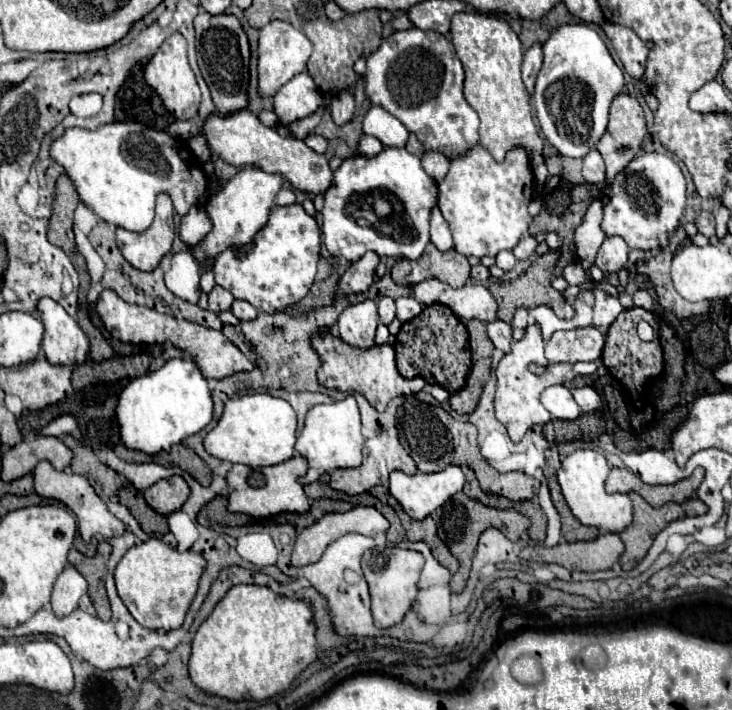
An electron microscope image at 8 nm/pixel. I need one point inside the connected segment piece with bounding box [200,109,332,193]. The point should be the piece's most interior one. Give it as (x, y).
(238, 138)

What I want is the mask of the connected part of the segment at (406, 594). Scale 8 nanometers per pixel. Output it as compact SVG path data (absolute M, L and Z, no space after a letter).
M386 547L386 549L368 549L362 557L362 571L370 587L372 597L372 617L376 627L392 627L404 619L412 607L418 593L418 577L424 567L424 555L412 549Z

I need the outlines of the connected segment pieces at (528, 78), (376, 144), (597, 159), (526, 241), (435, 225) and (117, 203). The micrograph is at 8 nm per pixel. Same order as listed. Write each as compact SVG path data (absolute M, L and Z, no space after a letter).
M536 43L524 53L524 65L522 65L522 79L528 89L528 95L534 93L534 81L540 67L542 67L542 45Z
M364 135L364 137L362 137L362 141L360 141L360 147L358 147L358 151L360 151L362 155L368 155L368 157L372 157L374 153L380 153L380 151L382 151L382 143L380 143L376 137Z
M592 147L592 149L588 151L588 155L584 157L582 177L584 177L588 183L596 183L596 185L600 185L600 183L604 181L604 159L602 159L602 155L598 153L596 147Z
M524 235L522 239L520 239L520 243L512 249L512 253L514 253L514 257L516 259L528 259L534 251L536 251L536 239L532 237L532 235Z
M438 207L432 209L432 217L430 217L430 241L440 249L440 251L448 251L454 247L452 243L452 233L448 229L448 223L444 221L442 213Z
M114 121L108 125L100 125L100 129L94 129L94 131L80 129L80 127L66 129L66 133L60 139L52 141L50 155L58 165L64 167L66 175L76 185L80 201L88 209L92 209L106 223L112 223L128 231L140 233L150 227L154 219L154 201L158 193L170 195L178 215L188 213L192 205L198 205L208 195L208 177L204 175L196 159L190 155L188 147L176 141L174 137L170 137L168 133L144 127L136 121L124 121L124 123Z

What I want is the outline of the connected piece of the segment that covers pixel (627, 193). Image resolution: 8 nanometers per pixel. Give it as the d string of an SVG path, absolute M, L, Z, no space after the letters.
M656 151L640 153L620 171L612 183L610 201L604 207L602 229L610 235L620 235L630 249L654 249L668 245L672 231L680 225L686 205L686 179L678 163Z

